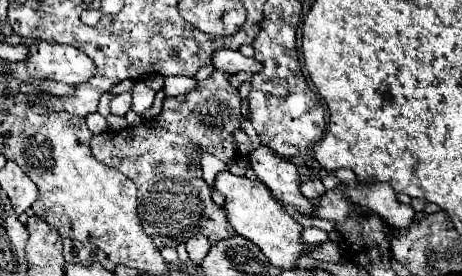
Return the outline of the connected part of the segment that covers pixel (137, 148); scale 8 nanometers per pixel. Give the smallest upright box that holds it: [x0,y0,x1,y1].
[90,72,240,248]

